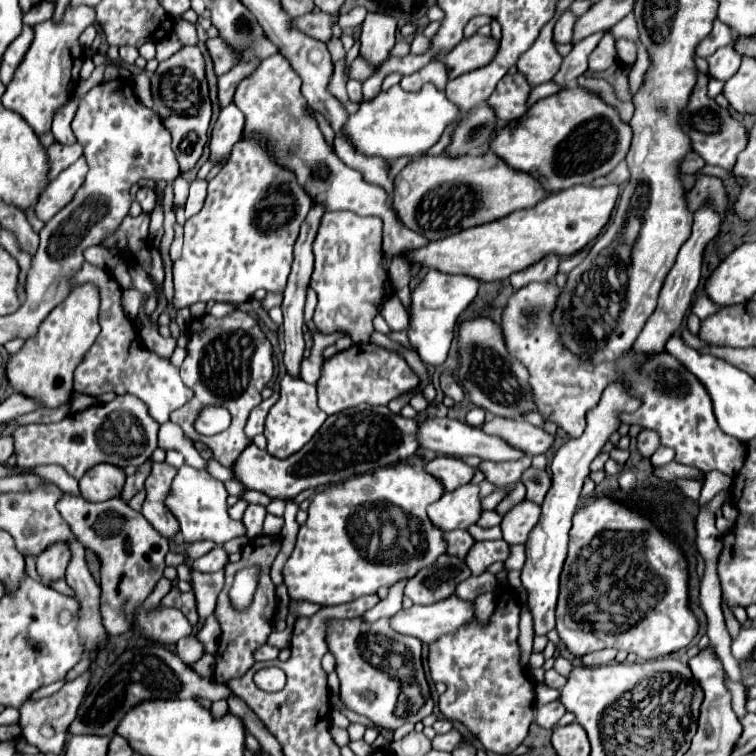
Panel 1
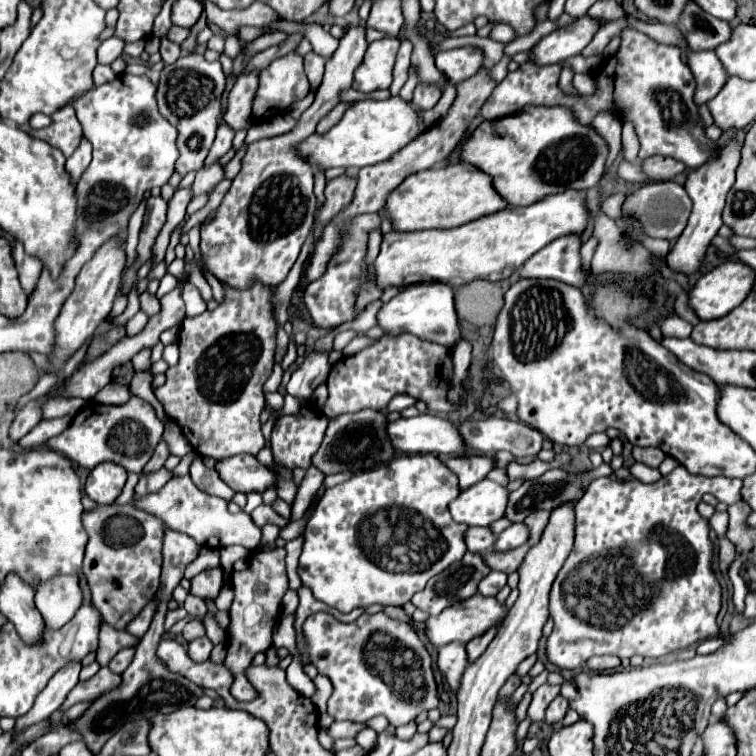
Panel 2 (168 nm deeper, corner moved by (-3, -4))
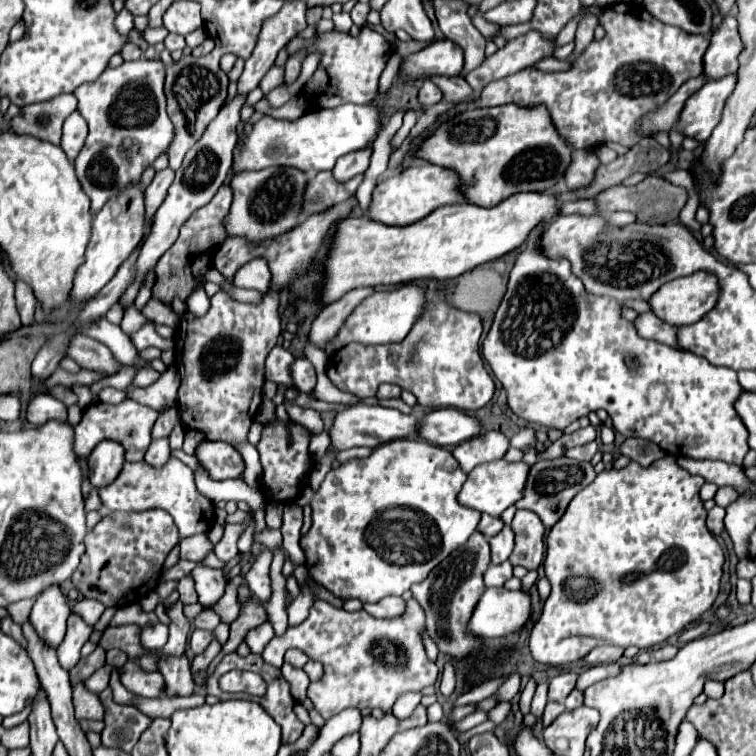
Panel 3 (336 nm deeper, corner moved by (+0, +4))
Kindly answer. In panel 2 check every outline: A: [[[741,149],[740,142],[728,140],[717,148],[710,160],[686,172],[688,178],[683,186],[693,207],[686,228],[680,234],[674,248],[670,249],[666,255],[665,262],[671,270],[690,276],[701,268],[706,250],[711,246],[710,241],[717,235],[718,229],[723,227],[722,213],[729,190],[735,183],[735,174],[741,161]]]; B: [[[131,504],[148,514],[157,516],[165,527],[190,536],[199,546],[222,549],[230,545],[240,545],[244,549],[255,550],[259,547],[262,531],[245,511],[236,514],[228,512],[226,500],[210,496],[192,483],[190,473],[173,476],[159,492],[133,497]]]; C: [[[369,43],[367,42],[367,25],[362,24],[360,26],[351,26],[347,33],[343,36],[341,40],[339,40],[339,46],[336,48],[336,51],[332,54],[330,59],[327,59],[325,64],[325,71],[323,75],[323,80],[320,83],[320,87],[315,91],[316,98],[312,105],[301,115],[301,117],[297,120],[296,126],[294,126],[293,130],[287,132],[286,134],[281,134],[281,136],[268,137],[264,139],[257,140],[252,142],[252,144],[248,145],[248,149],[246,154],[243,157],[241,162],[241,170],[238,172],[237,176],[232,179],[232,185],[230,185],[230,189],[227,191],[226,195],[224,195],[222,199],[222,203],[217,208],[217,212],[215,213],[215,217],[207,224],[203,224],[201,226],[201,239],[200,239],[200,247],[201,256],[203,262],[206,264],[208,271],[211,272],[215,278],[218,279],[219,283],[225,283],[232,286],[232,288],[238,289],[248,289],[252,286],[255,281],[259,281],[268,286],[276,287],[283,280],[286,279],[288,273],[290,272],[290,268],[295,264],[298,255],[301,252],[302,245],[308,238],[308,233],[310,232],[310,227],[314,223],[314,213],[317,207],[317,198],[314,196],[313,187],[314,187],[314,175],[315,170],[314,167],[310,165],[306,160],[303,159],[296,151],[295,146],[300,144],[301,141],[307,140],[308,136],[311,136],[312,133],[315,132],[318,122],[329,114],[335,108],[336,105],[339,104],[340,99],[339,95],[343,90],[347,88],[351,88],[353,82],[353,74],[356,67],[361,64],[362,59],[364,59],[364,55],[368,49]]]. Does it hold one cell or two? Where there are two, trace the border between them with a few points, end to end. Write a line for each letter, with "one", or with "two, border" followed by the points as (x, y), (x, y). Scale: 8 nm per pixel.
A: one
B: one
C: one

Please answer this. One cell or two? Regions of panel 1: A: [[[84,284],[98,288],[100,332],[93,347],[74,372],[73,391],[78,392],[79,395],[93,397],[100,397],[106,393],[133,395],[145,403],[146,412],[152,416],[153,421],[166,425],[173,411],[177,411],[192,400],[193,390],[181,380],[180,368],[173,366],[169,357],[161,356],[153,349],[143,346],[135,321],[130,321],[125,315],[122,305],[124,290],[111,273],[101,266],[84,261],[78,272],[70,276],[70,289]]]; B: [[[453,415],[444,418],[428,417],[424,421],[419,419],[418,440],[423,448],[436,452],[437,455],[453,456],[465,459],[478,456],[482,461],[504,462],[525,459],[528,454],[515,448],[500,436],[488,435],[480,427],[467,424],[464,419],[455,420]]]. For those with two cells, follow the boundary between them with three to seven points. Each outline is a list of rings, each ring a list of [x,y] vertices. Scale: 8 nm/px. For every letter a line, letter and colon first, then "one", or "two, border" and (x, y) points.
A: one
B: one

